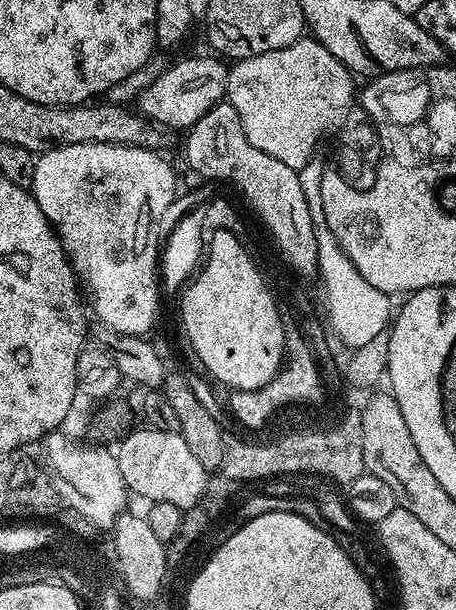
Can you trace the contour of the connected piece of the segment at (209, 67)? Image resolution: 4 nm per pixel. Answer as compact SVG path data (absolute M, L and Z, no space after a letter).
M213 58L182 59L179 63L171 62L167 66L166 72L160 77L156 77L156 81L152 81L152 85L148 85L148 89L144 89L144 93L138 96L136 107L142 118L159 128L167 129L166 127L171 127L172 130L180 130L179 132L181 132L183 129L193 127L196 121L200 121L200 117L204 117L204 113L208 113L208 109L212 109L217 103L223 102L226 93L228 67L221 58Z

